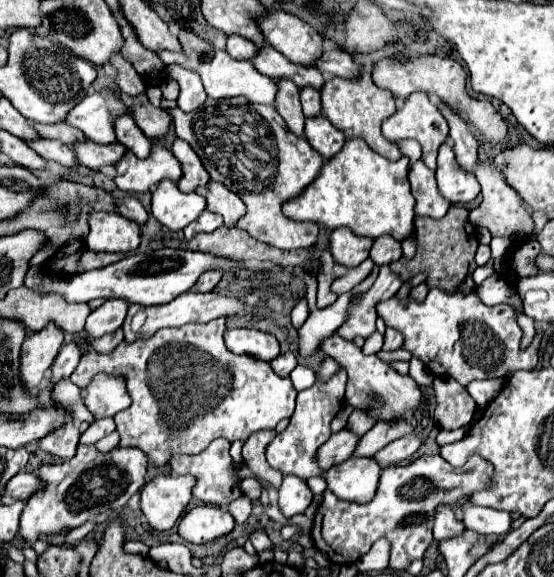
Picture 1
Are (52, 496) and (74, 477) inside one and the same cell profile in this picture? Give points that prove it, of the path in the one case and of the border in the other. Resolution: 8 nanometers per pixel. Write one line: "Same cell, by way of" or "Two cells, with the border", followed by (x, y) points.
Same cell, by way of (60, 491)

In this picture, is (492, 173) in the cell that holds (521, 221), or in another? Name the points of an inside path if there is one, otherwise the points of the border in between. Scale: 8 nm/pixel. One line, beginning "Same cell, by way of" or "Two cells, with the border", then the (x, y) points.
Same cell, by way of (488, 195)

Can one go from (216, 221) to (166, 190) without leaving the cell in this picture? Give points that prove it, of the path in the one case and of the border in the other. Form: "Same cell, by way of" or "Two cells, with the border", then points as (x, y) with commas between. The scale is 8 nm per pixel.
Two cells, with the border (183, 230), (187, 225), (193, 223), (195, 219), (198, 219), (201, 213), (206, 210)

